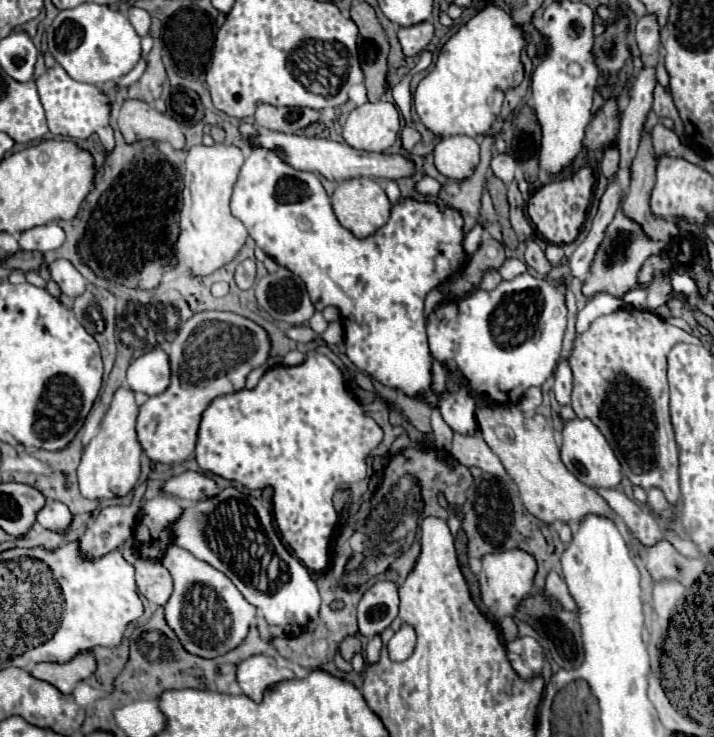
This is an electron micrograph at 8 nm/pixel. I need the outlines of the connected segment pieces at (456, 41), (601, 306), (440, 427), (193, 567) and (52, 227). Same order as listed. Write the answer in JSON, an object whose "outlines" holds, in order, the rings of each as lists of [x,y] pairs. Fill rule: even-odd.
{"outlines":[[[[486,7],[476,13],[464,27],[460,27],[458,33],[454,33],[448,43],[440,49],[434,69],[418,83],[414,93],[414,109],[424,123],[426,129],[430,129],[436,137],[446,139],[452,135],[488,135],[492,129],[492,123],[500,115],[500,107],[504,101],[504,93],[512,87],[518,87],[524,79],[524,63],[520,59],[522,49],[526,47],[524,33],[520,27],[512,21],[512,17],[504,15],[504,9],[500,7]]],[[[598,293],[592,299],[588,299],[586,307],[578,311],[578,321],[576,321],[576,331],[582,333],[590,327],[590,323],[600,317],[600,315],[608,315],[612,311],[616,311],[618,307],[622,307],[622,299],[610,295],[610,293]]],[[[434,409],[434,413],[431,415],[431,427],[434,434],[434,444],[437,449],[450,449],[450,439],[453,435],[453,431],[446,425],[445,421],[442,421],[438,409]]],[[[178,545],[166,549],[162,565],[174,579],[174,591],[164,605],[164,619],[182,647],[204,659],[214,659],[236,649],[248,635],[250,623],[256,617],[256,607],[242,597],[236,585],[222,571],[196,559],[190,551]]],[[[52,221],[52,223],[46,223],[46,225],[24,231],[20,235],[18,243],[24,251],[46,253],[46,251],[58,249],[64,243],[64,231],[56,221]]]]}

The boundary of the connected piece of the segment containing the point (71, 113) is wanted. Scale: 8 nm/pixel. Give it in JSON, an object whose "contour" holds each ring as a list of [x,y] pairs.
{"contour":[[[54,65],[44,75],[36,79],[40,103],[46,111],[50,133],[58,133],[64,139],[88,139],[90,135],[98,135],[104,151],[110,155],[114,149],[114,129],[110,125],[110,99],[96,87],[88,83],[74,81],[60,65]]]}

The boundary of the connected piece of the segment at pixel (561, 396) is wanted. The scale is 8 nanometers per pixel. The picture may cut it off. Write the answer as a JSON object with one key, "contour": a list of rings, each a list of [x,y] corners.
{"contour":[[[562,361],[556,371],[556,381],[554,381],[554,393],[556,401],[560,405],[570,405],[570,393],[572,393],[572,371],[568,367],[568,361]]]}

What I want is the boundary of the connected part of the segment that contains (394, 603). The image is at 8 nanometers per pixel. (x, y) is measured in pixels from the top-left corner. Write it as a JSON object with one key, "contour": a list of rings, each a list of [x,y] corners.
{"contour":[[[378,581],[370,587],[358,603],[360,635],[374,637],[396,619],[398,615],[398,587],[390,581]]]}

